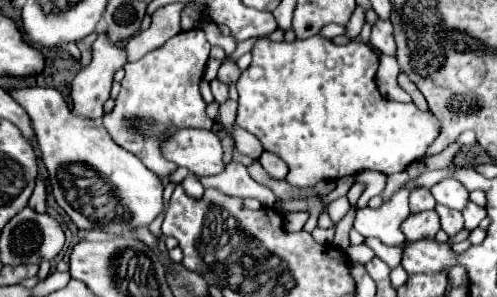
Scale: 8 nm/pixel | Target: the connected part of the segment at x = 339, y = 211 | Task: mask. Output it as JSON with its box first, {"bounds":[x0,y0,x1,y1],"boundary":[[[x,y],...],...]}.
{"bounds":[326,196,350,224],"boundary":[[[344,196],[344,198],[334,200],[334,202],[326,208],[326,212],[328,212],[330,218],[334,220],[334,224],[338,224],[338,222],[344,218],[344,212],[348,212],[348,208],[350,208],[350,204],[348,204],[348,200],[346,200],[346,196]]]}

